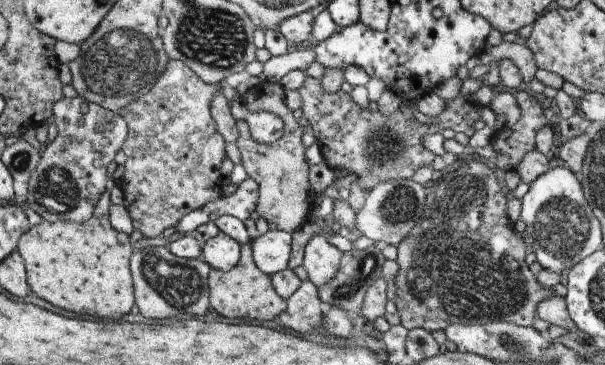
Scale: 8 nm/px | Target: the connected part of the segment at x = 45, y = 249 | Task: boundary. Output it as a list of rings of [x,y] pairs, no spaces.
[[[104,192],[91,220],[82,222],[42,221],[24,234],[17,251],[26,262],[31,291],[74,314],[120,320],[132,312],[135,280],[131,259],[132,238],[110,223],[110,192]]]

